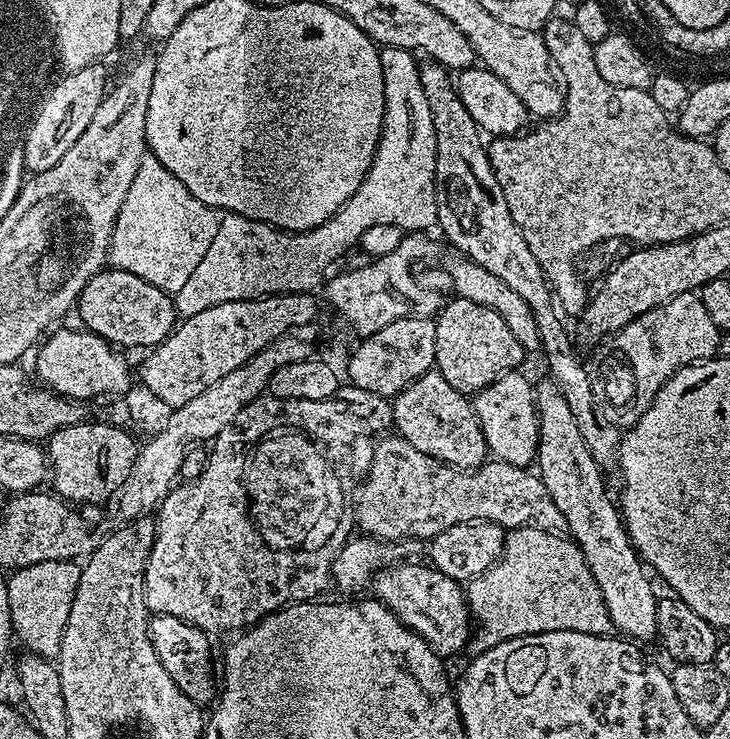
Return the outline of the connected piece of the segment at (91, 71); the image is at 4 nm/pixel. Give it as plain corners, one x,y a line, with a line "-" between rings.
97,62
65,71
65,76
49,90
48,97
41,102
36,117
31,117
24,134
24,167
29,173
36,175
58,166
62,154
66,154
66,150
82,138
86,126
94,122
94,114
98,114
98,106
102,106
110,88
108,72
102,65

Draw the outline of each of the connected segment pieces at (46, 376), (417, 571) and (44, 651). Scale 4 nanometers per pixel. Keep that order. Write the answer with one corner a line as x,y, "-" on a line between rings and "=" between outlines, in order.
64,328
61,332
53,331
39,345
40,353
39,348
35,353
39,383
45,388
51,388
59,396
81,402
89,402
88,400
94,399
95,396
123,397
132,380
134,384
134,376
133,373
132,376
128,373
127,362
116,356
120,355
117,349
101,336
95,336
87,330
79,331
75,332
72,328
=
396,562
391,566
385,566
372,577
370,588
375,599
384,604
403,622
414,634
418,634
429,646
442,658
448,658
455,652
463,653
470,639
470,613
465,589
461,581
442,574
437,568
424,564
404,564
408,562
=
47,560
34,566
17,569
8,580
7,596
10,602
12,628
17,641
24,642
23,647
30,652
48,659
60,655
61,640
65,634
66,622
69,621
70,608
81,578
81,565
75,561

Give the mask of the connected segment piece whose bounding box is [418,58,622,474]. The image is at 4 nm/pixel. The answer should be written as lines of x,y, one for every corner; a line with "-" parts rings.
424,58
419,61
418,82
422,82
422,94
426,94
436,135
436,222
439,231
444,231
445,238
460,251
457,253
461,257
490,270
494,278
502,278
502,282
506,282
506,286
515,290
526,306
530,306
534,322
538,322
540,348
548,359
551,379
556,381
574,413
574,423
582,434
582,442
586,442
590,450
590,458
594,458
596,465
605,473
615,473
620,466
621,429
610,422
610,418
600,415
596,392
588,379
588,369
576,357
572,340
560,321
561,313
554,303
550,281
545,278
538,258
534,258
528,237
518,230
510,214
510,206
506,206
506,194
502,194
502,186
498,186
485,137
463,106
453,81
449,69
443,68
435,60

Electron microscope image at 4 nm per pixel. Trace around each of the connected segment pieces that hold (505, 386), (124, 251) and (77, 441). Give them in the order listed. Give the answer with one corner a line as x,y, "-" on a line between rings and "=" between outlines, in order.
513,370
504,372
496,380
491,380
487,386
471,397
472,409
480,423
484,441
489,453
495,459
506,462
510,466
528,468
535,461
538,442
540,441
540,418
536,415
536,401
534,399
534,384
523,376
523,371
=
150,154
140,159
138,174
134,174
134,182
130,182
130,190
126,190
126,198
120,207
116,225
112,231
112,244
108,247
108,260
111,267
120,268
130,274
138,274
150,286
158,286
163,292
175,294
182,289
190,274
202,262
206,250
210,250
210,242
214,242
214,234
218,234
218,226
225,213
214,206
206,206
206,202
198,202
158,158
=
85,422
60,428
54,435
49,436
46,441
46,455
50,465
50,484
52,480
51,487
55,495
76,506
100,504
103,500
111,501
120,488
121,480
126,478
126,474
130,474
130,466
138,451
137,441
132,441
131,434
124,431
128,430
107,422
101,422
101,424

